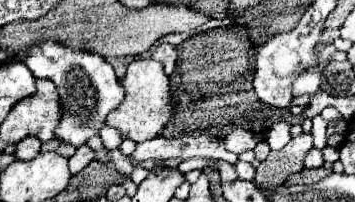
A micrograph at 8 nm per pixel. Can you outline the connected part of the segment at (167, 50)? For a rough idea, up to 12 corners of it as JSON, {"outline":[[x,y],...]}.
{"outline":[[159,45],[151,57],[163,63],[167,75],[175,71],[177,49]]}

